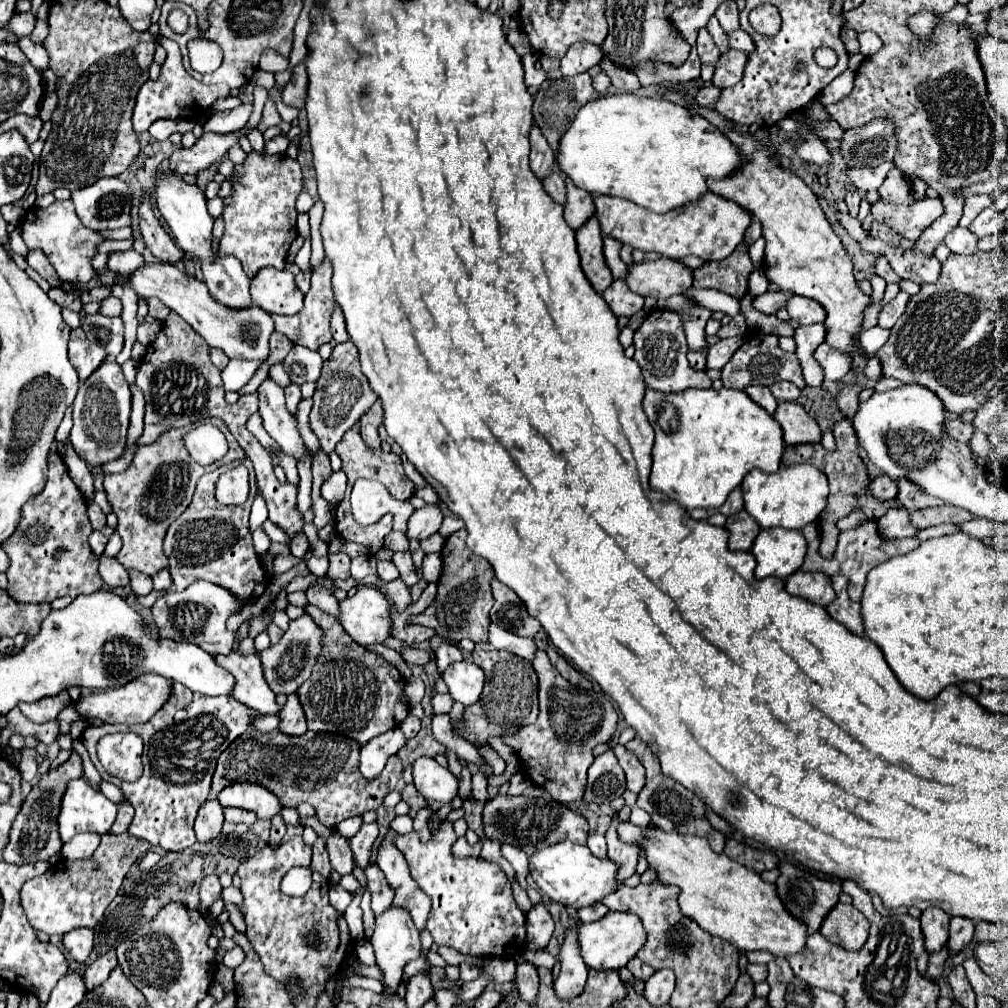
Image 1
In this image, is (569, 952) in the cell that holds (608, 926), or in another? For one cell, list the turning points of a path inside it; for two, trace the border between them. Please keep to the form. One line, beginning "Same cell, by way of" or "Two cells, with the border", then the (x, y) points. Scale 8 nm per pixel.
Two cells, with the border (582, 923), (578, 930), (578, 942), (580, 945), (581, 957), (583, 958), (583, 961), (585, 962), (585, 965), (587, 965), (588, 968)

